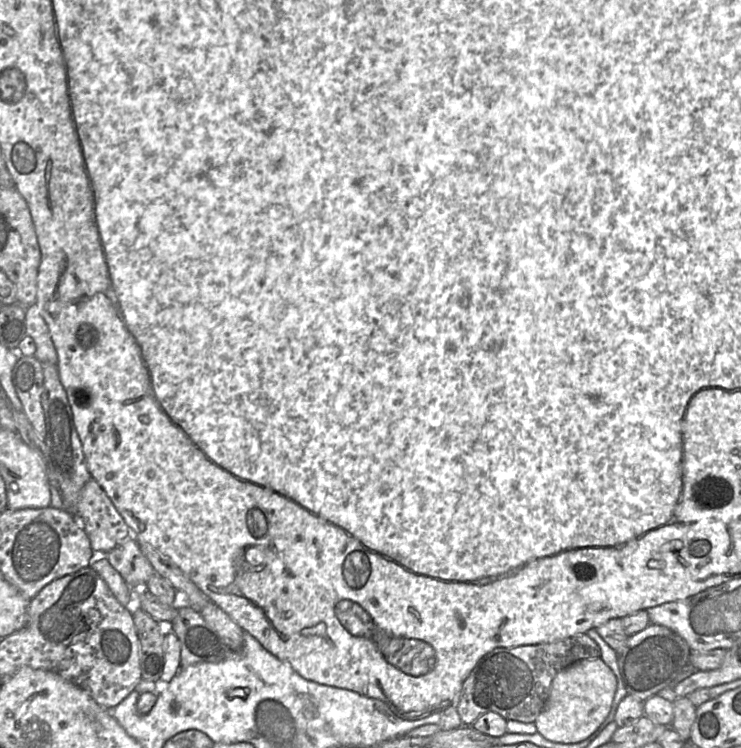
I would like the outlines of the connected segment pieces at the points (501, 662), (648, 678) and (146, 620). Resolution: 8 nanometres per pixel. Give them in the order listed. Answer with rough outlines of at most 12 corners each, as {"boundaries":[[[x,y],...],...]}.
{"boundaries":[[[586,633],[496,648],[457,702],[463,725],[488,712],[535,722],[556,674],[600,657]],[[650,623],[616,653],[627,693],[645,701],[690,663],[692,650]],[[131,611],[139,640],[143,680],[164,667],[164,634],[157,620]]]}

